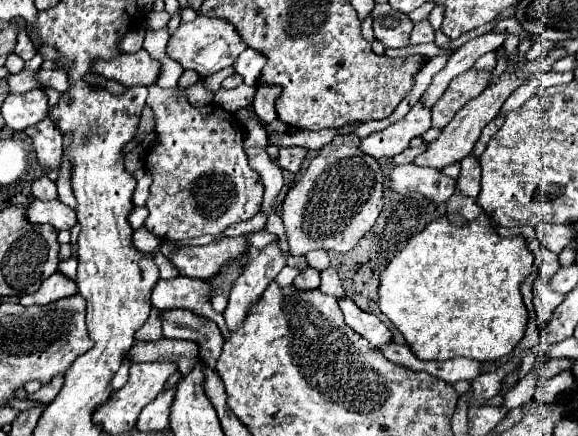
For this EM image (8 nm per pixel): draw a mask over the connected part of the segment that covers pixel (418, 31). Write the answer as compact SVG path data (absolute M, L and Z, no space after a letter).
M427 20L415 24L409 34L411 44L425 44L425 42L433 42L433 40L435 40L435 30L431 28L431 24Z

